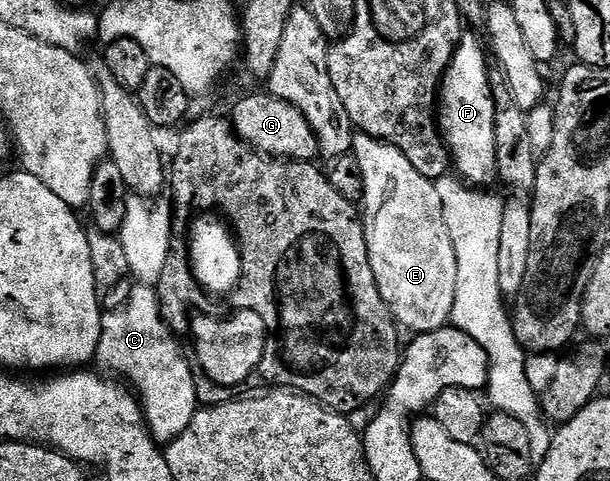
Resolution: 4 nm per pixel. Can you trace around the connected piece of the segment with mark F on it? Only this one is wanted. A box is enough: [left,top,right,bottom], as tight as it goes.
[436,32,498,187]

